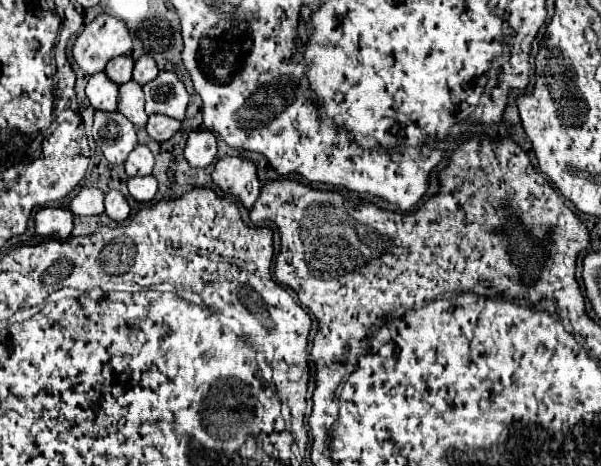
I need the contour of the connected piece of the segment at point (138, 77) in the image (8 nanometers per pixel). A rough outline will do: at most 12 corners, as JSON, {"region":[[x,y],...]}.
{"region":[[142,55],[134,63],[132,79],[146,85],[156,79],[158,67],[152,57]]}

